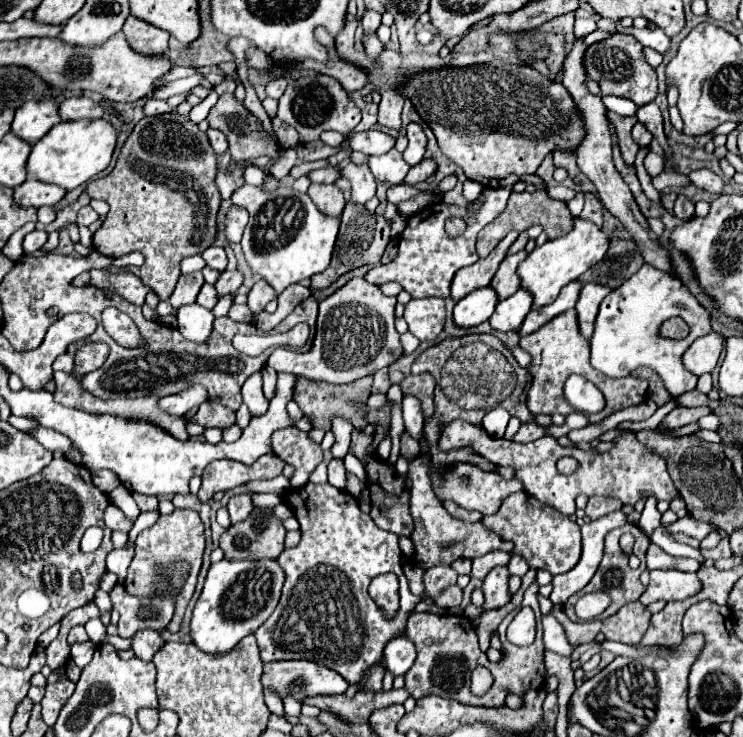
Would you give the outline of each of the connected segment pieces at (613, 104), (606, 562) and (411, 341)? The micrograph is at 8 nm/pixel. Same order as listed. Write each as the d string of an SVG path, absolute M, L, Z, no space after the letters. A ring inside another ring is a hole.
M606 96L602 98L604 100L604 106L610 110L610 112L616 112L620 116L632 116L636 114L636 104L628 98L618 98L618 96Z
M624 524L624 526L620 526L620 528L612 530L612 532L608 532L608 536L606 536L606 548L604 548L604 558L602 558L602 564L600 564L598 572L594 574L594 578L590 580L590 584L588 584L586 588L582 588L578 594L574 594L574 596L564 604L564 610L566 610L568 618L570 618L572 622L576 620L574 604L576 604L576 600L578 600L580 596L584 596L584 594L588 594L588 592L606 592L606 594L610 594L612 604L610 604L608 610L602 614L602 618L604 618L604 616L610 616L610 614L614 614L614 612L618 612L624 604L628 604L628 602L632 602L632 600L638 600L640 594L644 592L644 584L640 582L640 574L642 574L642 570L644 570L644 554L646 554L648 544L650 544L650 540L648 540L636 526L632 526L632 524ZM624 532L630 532L630 534L634 536L634 540L636 540L636 542L634 542L634 554L642 560L642 564L640 564L636 570L628 566L628 554L624 554L622 548L620 548L620 544L618 544L618 540L620 540L620 536L622 536Z
M406 332L406 334L402 334L400 336L400 342L402 345L402 350L404 350L404 354L412 354L416 348L420 345L420 340L416 338L416 336L412 336L410 332Z

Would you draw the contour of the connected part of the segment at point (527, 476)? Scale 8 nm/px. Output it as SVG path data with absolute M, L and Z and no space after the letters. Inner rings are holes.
M454 420L446 426L446 430L440 436L440 448L460 448L460 446L472 446L474 452L482 454L496 466L510 466L514 468L514 478L520 480L525 491L538 491L538 499L564 516L572 516L576 510L576 496L608 496L618 498L622 504L636 504L642 496L642 500L648 500L654 496L656 500L672 502L678 498L678 492L666 472L664 458L648 452L634 434L624 434L616 440L616 446L610 452L594 454L580 448L564 448L558 444L556 438L538 438L528 444L520 442L508 442L504 438L490 438L484 430L478 426L472 426L464 420ZM562 456L574 456L580 462L580 468L572 476L564 476L556 470L556 462Z

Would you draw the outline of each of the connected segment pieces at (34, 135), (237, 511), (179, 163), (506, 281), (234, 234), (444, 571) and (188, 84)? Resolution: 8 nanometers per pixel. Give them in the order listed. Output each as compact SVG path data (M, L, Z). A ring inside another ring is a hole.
M52 100L28 102L16 110L10 132L14 136L20 136L28 144L36 144L58 122L58 106Z
M240 494L230 498L228 502L228 512L230 512L230 520L232 524L238 524L240 520L246 520L252 512L252 502L250 502L250 494Z
M168 112L142 118L126 138L114 170L106 178L96 178L86 186L86 194L90 198L102 198L110 204L110 212L104 224L94 232L94 248L110 258L118 258L134 250L142 252L146 256L142 266L142 282L154 290L160 300L168 300L180 278L180 260L184 256L204 252L216 238L214 234L220 194L214 178L216 152L210 148L206 134L202 134L188 116Z
M518 252L518 254L512 254L512 256L506 256L496 272L496 276L492 278L492 288L496 290L498 294L498 300L506 300L508 296L512 296L518 288L520 288L520 278L516 276L516 268L518 264L526 258L526 252Z
M234 204L226 214L226 240L240 242L246 224L248 224L248 212L244 212L244 208Z
M435 566L424 574L424 598L436 598L446 586L456 584L458 574L450 566Z
M195 73L192 76L167 82L160 85L153 92L153 99L167 100L173 95L190 91L193 87L200 84L201 80L205 78L205 74Z

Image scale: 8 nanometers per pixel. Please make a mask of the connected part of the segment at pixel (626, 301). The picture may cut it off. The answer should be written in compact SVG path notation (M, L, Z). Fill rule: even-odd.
M645 263L636 274L628 278L628 282L612 290L602 300L590 340L590 364L608 378L626 378L632 370L650 366L660 374L664 386L676 398L694 390L698 380L682 366L682 354L696 338L708 332L712 332L710 312L690 294L690 290L678 278ZM672 316L680 316L688 322L690 334L684 340L668 340L658 336L660 324Z

